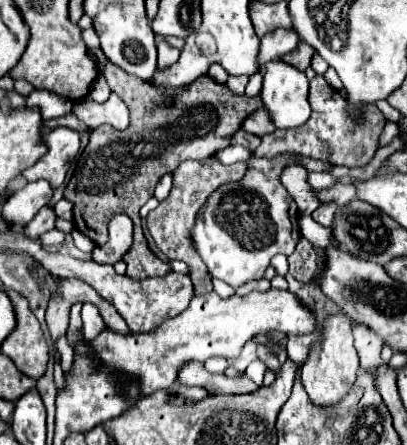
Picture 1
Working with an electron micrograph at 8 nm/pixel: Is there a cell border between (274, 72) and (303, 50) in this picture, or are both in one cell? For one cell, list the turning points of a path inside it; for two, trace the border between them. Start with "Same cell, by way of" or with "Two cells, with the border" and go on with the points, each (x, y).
Two cells, with the border (280, 60), (286, 62), (288, 65), (294, 66), (297, 70), (305, 71)

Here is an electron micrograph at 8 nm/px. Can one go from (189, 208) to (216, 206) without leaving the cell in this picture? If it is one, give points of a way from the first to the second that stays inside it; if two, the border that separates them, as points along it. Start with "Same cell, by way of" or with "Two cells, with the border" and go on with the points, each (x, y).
Two cells, with the border (193, 228), (196, 221), (198, 221), (202, 207), (207, 203), (211, 194), (214, 194), (215, 190), (218, 190), (220, 187)

